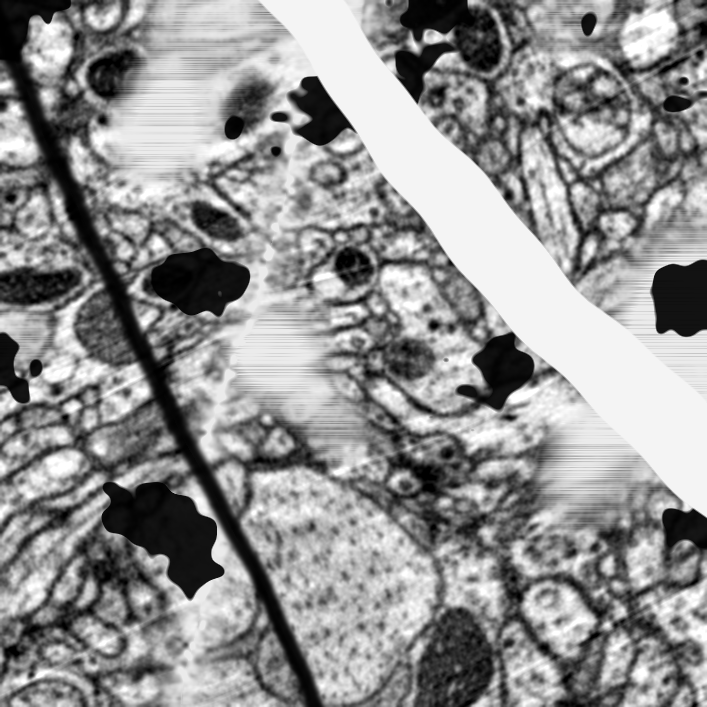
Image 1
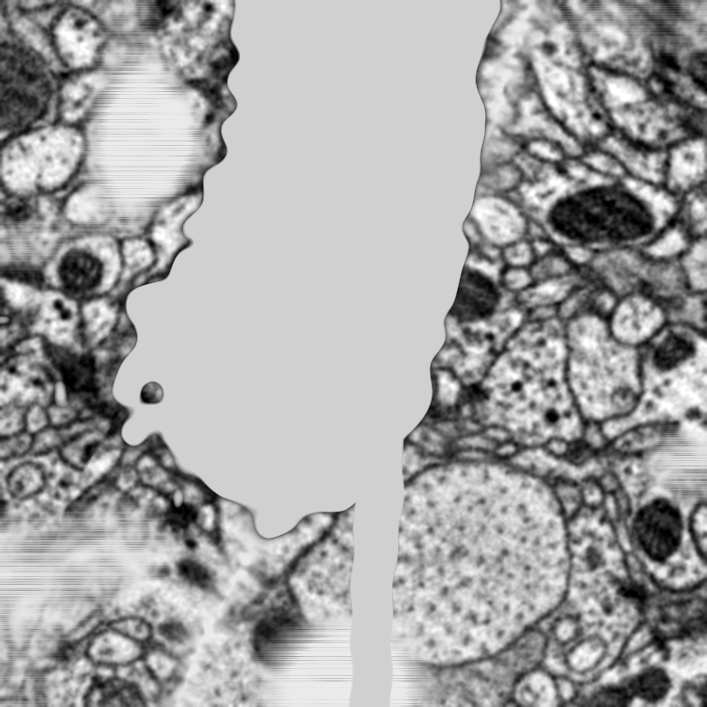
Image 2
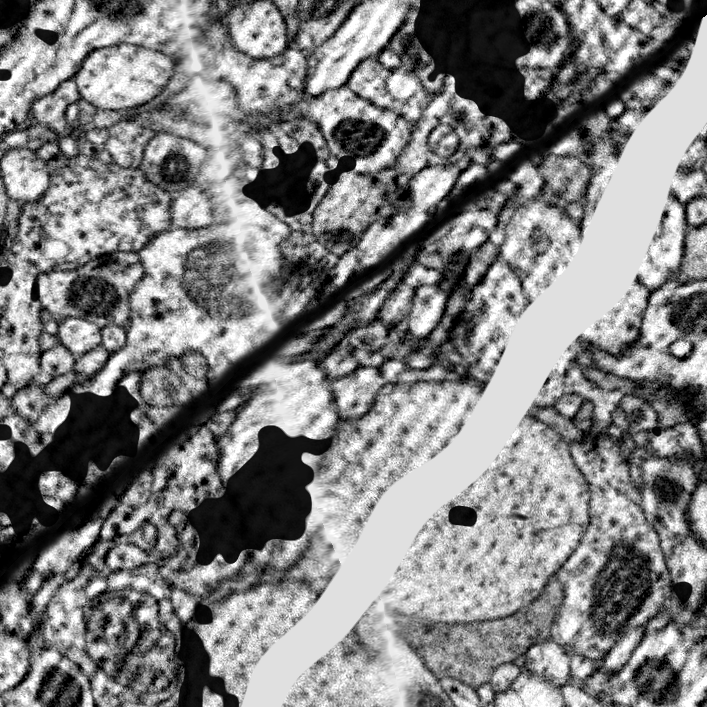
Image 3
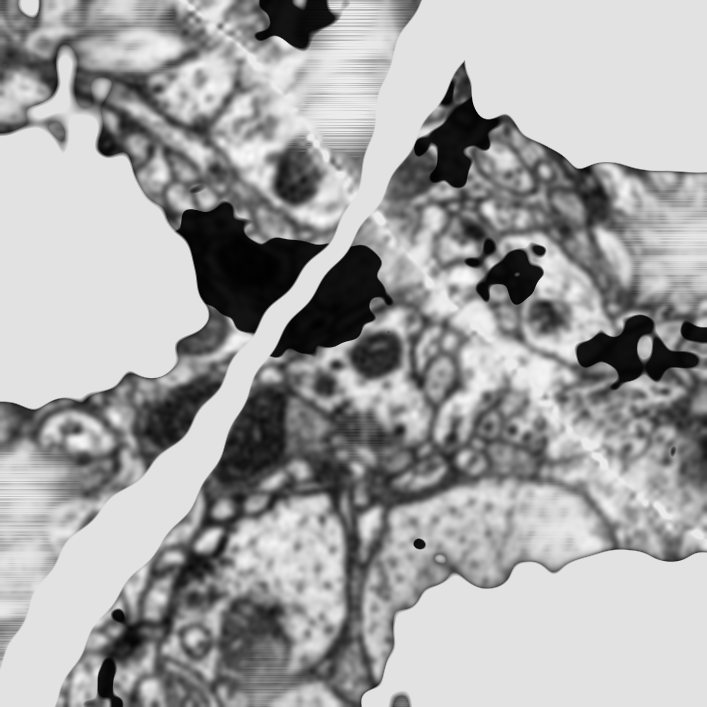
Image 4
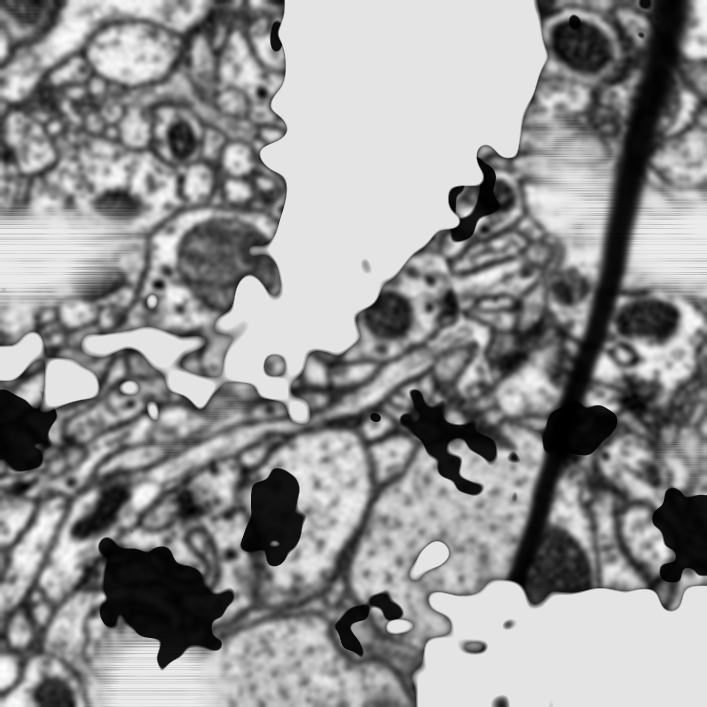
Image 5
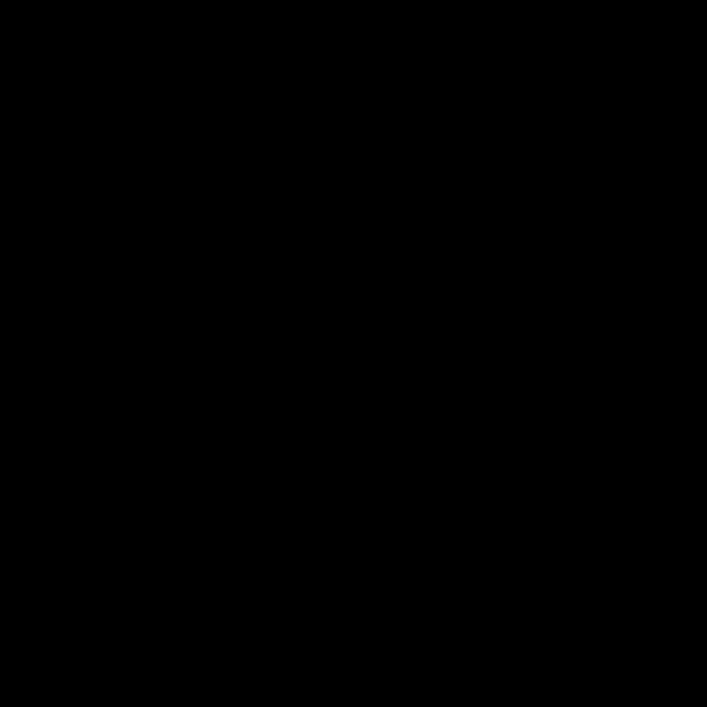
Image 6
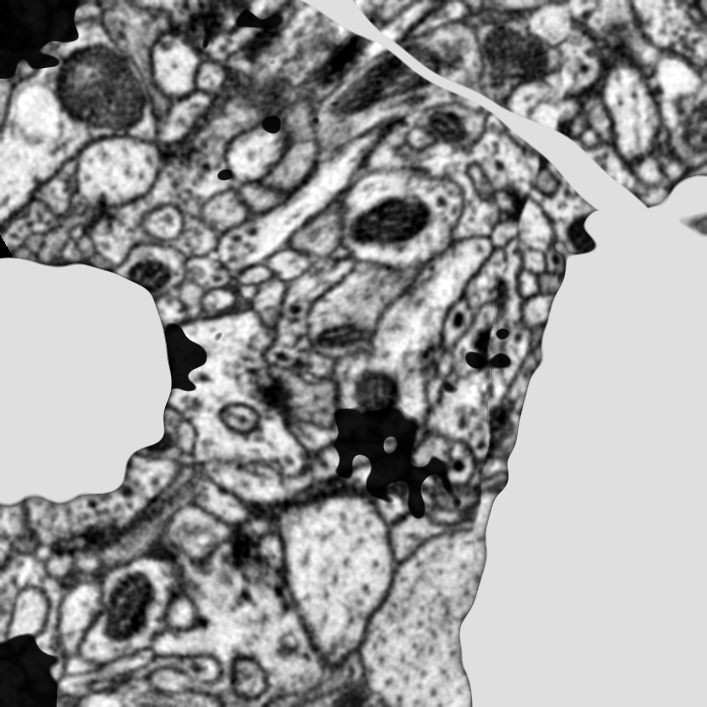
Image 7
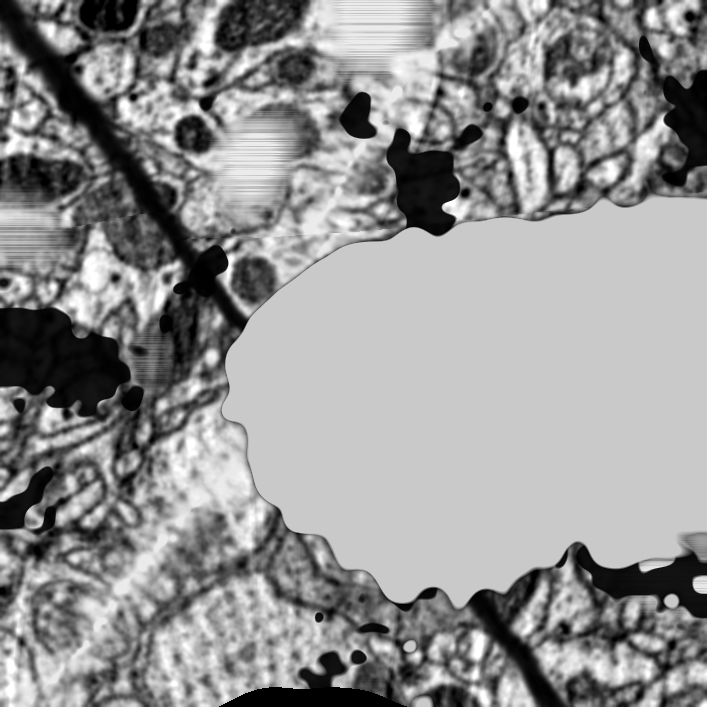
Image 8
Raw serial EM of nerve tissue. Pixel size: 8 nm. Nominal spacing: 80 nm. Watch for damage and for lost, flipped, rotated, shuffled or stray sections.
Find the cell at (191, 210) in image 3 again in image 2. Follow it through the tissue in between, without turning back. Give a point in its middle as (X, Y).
(101, 315)

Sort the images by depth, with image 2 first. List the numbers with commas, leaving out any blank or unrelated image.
2, 7, 3, 5, 1, 8, 4

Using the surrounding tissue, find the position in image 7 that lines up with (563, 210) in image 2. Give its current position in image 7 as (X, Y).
(573, 223)

